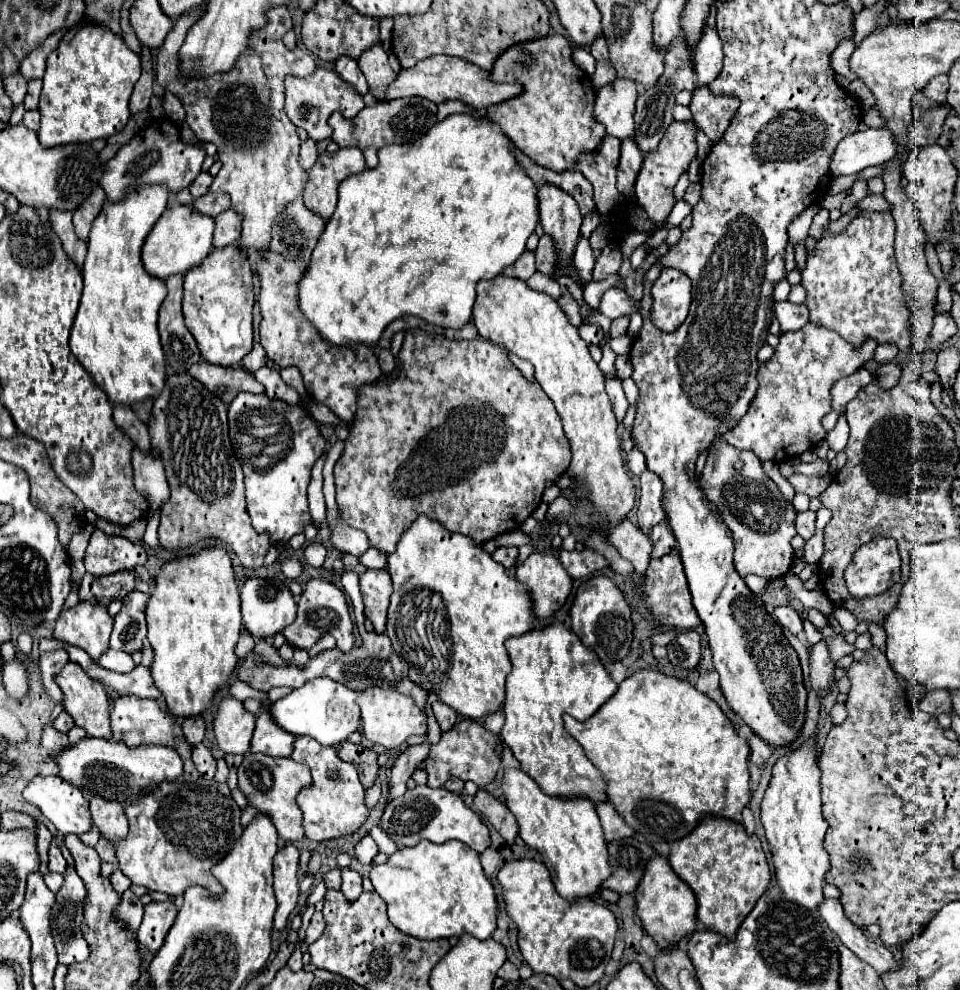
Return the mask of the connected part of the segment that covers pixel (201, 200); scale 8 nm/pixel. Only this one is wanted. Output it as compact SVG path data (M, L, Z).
M206 193L202 197L198 197L194 201L194 209L202 215L208 215L208 217L216 217L224 211L230 209L230 199L228 195L212 195L212 193Z

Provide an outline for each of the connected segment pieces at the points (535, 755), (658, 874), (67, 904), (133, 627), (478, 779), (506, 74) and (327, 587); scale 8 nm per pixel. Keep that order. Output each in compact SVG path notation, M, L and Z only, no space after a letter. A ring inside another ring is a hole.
M564 623L546 625L542 629L532 629L524 635L508 639L506 649L512 661L512 673L506 677L506 701L504 701L506 723L500 733L502 741L512 749L522 769L528 771L548 795L584 795L592 797L594 801L606 801L606 795L602 793L604 781L600 779L600 773L588 761L576 739L568 731L561 731L561 727L563 727L564 713L572 715L578 721L586 721L590 715L598 711L602 703L606 703L616 693L618 685L614 683L606 667L600 663L598 655L592 653L590 647L584 647L578 635L570 631Z
M654 855L644 869L644 875L640 879L640 889L636 889L636 911L642 919L642 927L654 937L656 945L660 949L666 949L674 943L678 943L682 937L694 933L696 925L696 897L692 889L674 873L668 859L662 855ZM638 899L640 899L640 911L638 911Z
M74 867L64 873L64 885L56 893L52 909L52 935L56 941L58 963L74 965L90 957L90 945L82 937L86 887Z
M132 591L122 601L120 613L114 617L114 629L110 635L110 647L120 649L126 653L134 653L142 649L144 637L146 637L146 619L144 611L150 601L148 593Z
M462 719L456 727L442 733L440 741L432 745L430 755L424 759L420 769L428 771L428 785L442 787L450 777L458 777L462 781L474 781L480 789L494 781L494 775L500 765L500 737L486 731L474 719Z
M550 33L540 39L510 45L496 57L490 79L522 85L522 93L514 99L486 107L486 117L500 125L502 133L534 163L554 171L574 169L576 155L594 151L604 139L604 125L592 119L596 97L592 79L574 65L572 43L564 35Z
M312 579L306 583L304 587L304 593L298 601L298 617L292 625L288 625L284 629L284 637L286 641L292 645L292 647L298 647L298 649L312 649L320 637L324 635L332 635L336 639L336 647L342 651L342 653L348 653L354 643L356 643L356 637L354 637L354 625L350 621L350 613L348 613L348 603L346 603L346 597L344 593L324 581L324 579Z

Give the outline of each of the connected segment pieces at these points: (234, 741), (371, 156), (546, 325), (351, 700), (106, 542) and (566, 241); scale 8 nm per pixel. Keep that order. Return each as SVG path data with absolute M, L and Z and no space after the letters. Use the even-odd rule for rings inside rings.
M234 697L224 699L218 705L218 713L214 719L214 733L218 747L224 753L246 755L250 751L254 723L256 717L248 713L238 699Z
M404 97L404 99L382 101L374 107L364 107L354 119L346 119L336 111L330 115L328 123L334 129L332 139L340 147L358 147L364 153L368 167L376 167L378 149L382 149L388 143L396 143L396 145L414 143L416 139L424 137L438 123L438 119L436 119L436 103L422 97Z
M496 275L494 279L482 279L478 281L478 299L474 307L474 323L478 329L478 335L494 341L498 345L504 345L510 353L516 353L518 357L530 361L536 371L536 381L544 389L544 393L554 401L556 411L562 419L564 433L570 441L572 447L572 463L568 467L568 475L584 483L590 489L590 495L586 501L578 501L574 509L574 517L580 525L588 525L598 533L604 533L608 525L620 521L626 517L626 513L634 507L634 483L630 479L630 473L624 467L622 459L622 447L620 447L620 437L618 437L618 421L612 409L612 403L604 391L604 373L600 371L598 363L590 357L588 345L578 333L578 327L574 327L564 309L558 305L558 301L546 293L534 291L528 287L526 281L516 279L516 277L506 277L506 275Z
M312 679L304 687L294 689L286 697L270 703L266 709L272 719L292 735L308 735L322 745L336 745L344 743L346 737L358 729L360 723L360 709L358 699L360 691L346 687L344 683L332 679Z
M100 529L92 531L84 555L86 573L102 577L118 571L132 571L134 567L144 563L146 563L146 551L140 543L132 543L124 537L104 535Z
M546 183L538 187L538 209L544 231L554 237L558 243L560 259L566 261L574 253L582 223L576 201L560 187Z

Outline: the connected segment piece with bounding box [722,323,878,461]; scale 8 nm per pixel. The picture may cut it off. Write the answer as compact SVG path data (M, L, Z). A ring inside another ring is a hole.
M808 323L794 333L782 333L772 359L760 363L758 391L748 413L722 437L736 449L752 451L760 461L784 461L786 457L814 449L826 435L820 419L832 409L830 391L834 383L870 361L876 345L868 339L864 347L856 349L834 331L816 323Z

